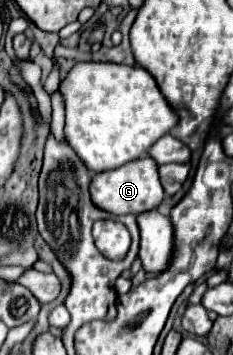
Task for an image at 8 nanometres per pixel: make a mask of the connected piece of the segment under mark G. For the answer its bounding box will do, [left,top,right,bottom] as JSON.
[90,157,164,215]

